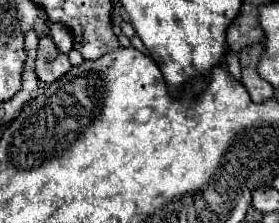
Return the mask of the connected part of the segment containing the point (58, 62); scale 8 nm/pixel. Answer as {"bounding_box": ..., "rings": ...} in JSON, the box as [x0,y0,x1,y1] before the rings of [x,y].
{"bounding_box":[35,37,71,83],"rings":[[[41,37],[37,59],[35,59],[37,77],[45,83],[51,83],[51,81],[57,81],[63,73],[67,73],[67,69],[71,69],[69,57],[57,49],[51,37]]]}

